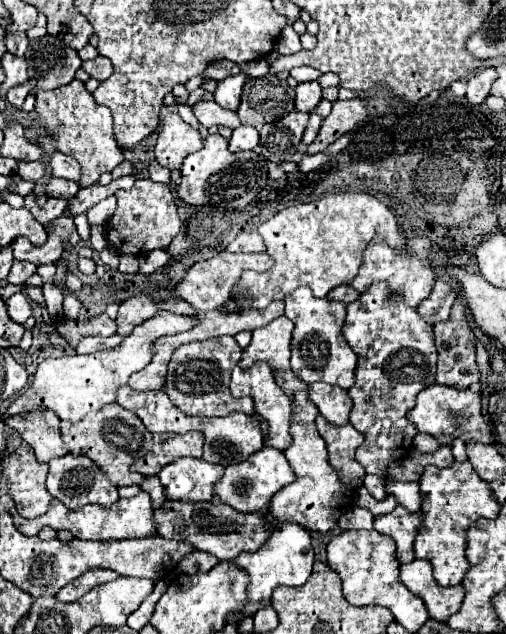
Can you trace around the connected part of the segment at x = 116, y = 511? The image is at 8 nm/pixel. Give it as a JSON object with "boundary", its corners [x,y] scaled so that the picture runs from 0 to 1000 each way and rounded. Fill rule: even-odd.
{"boundary":[[[277,776],[265,785],[237,785],[217,801],[194,798],[194,795],[170,795],[166,801],[134,804],[123,792],[107,789],[99,795],[99,804],[67,820],[43,817],[43,839],[47,842],[75,842],[83,830],[99,830],[107,836],[134,836],[146,849],[158,852],[241,852],[241,849],[292,849],[308,845],[308,826],[304,826],[304,798],[292,776]]]}

